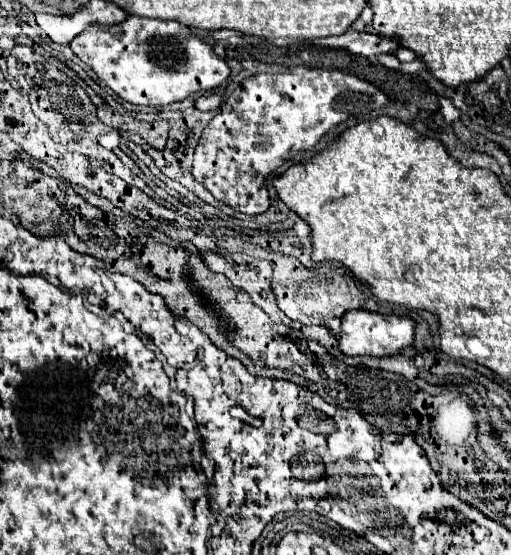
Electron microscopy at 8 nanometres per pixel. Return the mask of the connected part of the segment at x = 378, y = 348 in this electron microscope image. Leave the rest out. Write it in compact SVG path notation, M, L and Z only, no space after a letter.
M351 310L341 318L341 330L337 334L339 350L347 356L395 356L401 348L413 344L415 322L407 316L383 316L367 310Z

